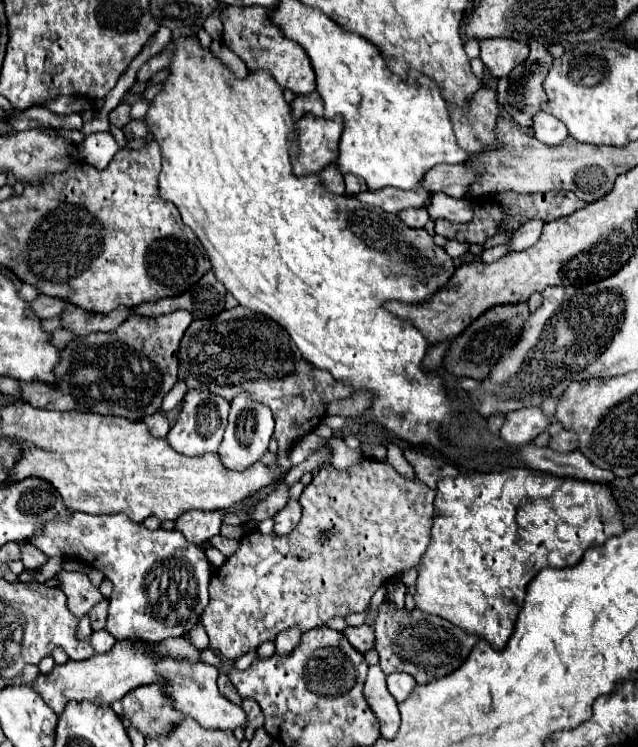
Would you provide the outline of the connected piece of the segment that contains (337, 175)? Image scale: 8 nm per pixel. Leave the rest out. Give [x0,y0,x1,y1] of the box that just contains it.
[320,163,346,193]

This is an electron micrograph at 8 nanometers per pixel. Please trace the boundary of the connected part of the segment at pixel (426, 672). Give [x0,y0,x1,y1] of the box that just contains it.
[374,603,478,685]

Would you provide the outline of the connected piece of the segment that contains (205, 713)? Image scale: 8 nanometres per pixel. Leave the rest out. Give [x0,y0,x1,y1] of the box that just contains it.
[158,659,248,731]

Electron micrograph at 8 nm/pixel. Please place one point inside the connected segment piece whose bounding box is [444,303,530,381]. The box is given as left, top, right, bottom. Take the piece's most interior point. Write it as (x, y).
(478, 348)

